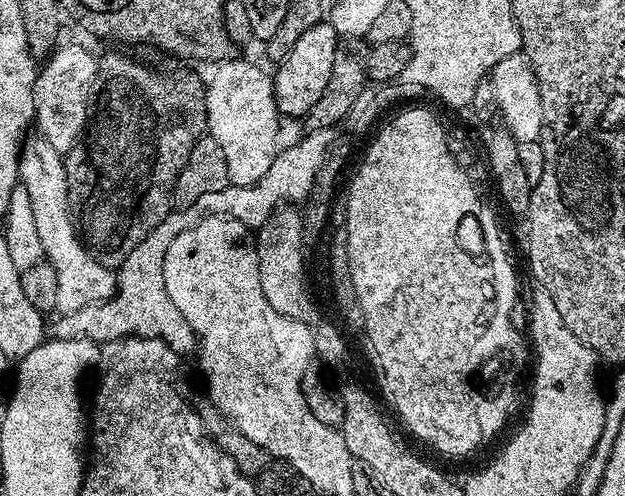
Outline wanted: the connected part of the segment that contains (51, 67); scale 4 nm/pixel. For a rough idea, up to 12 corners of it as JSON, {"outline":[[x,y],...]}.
{"outline":[[54,49],[34,78],[36,128],[67,148],[90,106],[97,58]]}

